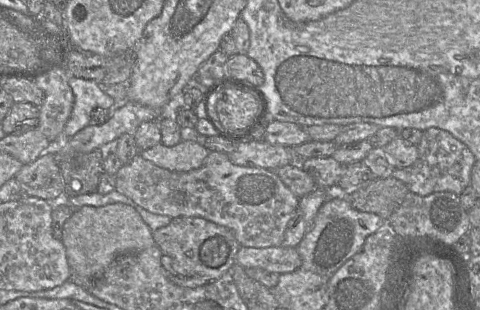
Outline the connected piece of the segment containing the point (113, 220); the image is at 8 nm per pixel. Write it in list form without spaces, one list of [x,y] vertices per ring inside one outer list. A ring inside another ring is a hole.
[[[124,203],[83,206],[74,210],[63,226],[63,245],[73,275],[100,277],[119,256],[135,253],[155,245],[153,232],[138,211]]]

